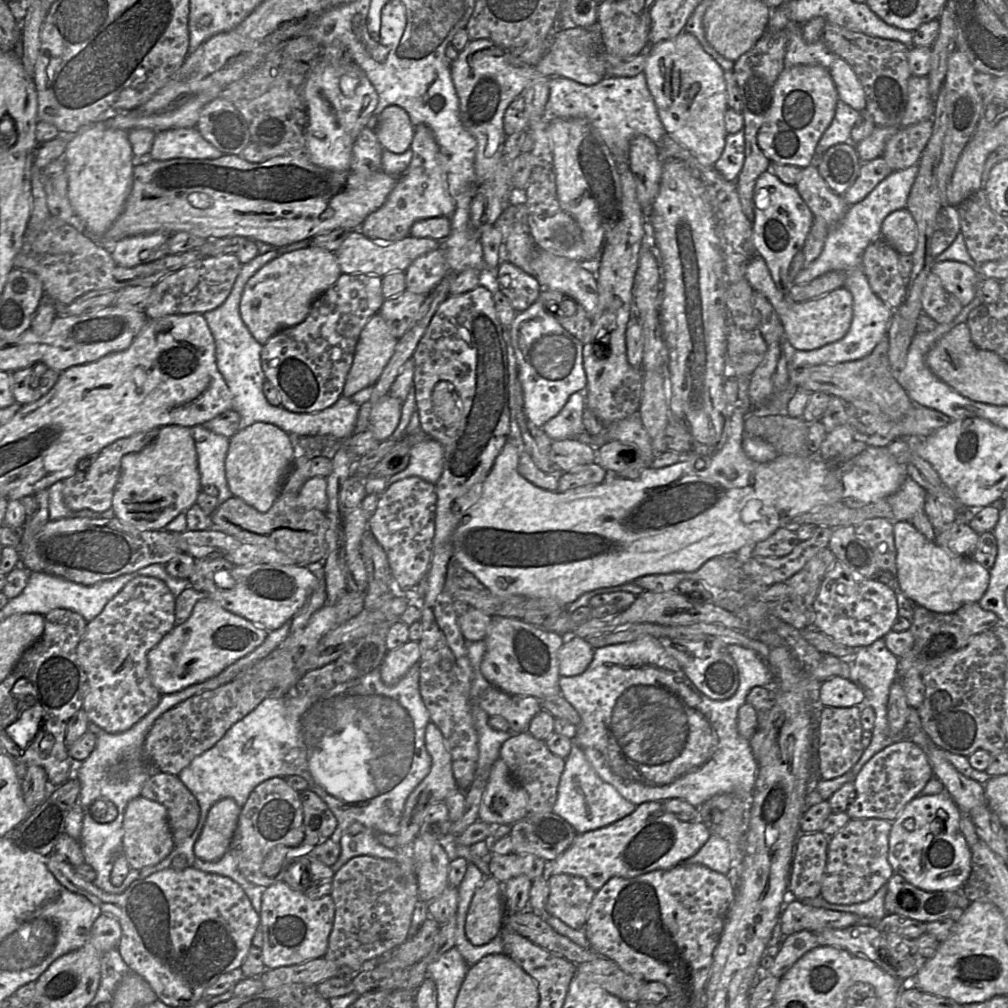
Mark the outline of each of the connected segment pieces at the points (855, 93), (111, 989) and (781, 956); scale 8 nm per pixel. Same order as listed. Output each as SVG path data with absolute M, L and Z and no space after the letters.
M842 58L836 59L829 68L839 100L853 109L862 111L866 107L866 96L851 66Z
M117 948L107 951L101 962L100 984L89 1005L96 1007L101 1002L112 1002L115 990L129 971Z
M808 930L785 937L767 974L781 979L802 956L819 946L817 935Z

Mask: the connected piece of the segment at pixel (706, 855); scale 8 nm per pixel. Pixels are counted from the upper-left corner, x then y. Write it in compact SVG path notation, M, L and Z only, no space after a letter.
M710 835L704 845L684 862L704 865L713 871L728 875L731 867L728 843L717 835Z

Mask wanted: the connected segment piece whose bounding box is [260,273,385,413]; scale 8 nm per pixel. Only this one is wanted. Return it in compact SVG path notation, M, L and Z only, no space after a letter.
M341 273L337 281L312 302L308 315L301 323L270 337L261 349L261 367L266 381L278 391L280 406L294 413L313 413L332 406L341 397L360 333L369 319L379 313L384 300L382 277Z

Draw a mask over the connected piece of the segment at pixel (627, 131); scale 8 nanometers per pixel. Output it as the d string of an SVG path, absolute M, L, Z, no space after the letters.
M644 72L634 77L605 77L595 85L587 86L564 77L554 77L549 81L549 98L544 115L547 118L579 118L586 120L600 135L617 162L629 162L630 142L639 135L651 139L659 148L667 134L658 115Z

